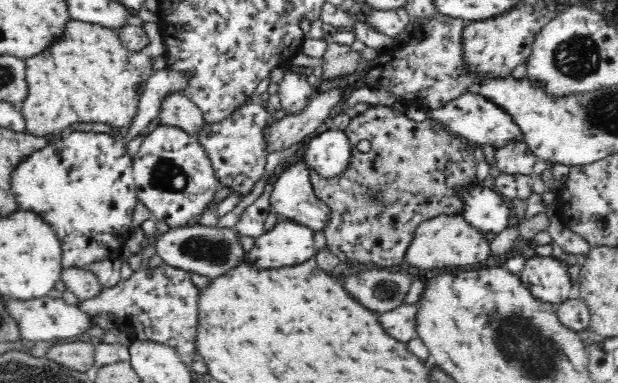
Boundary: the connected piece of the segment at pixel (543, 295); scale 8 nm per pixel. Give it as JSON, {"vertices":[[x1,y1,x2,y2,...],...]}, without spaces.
{"vertices":[[556,254,528,258,519,276,540,301,557,305,570,297,572,281,568,265]]}

